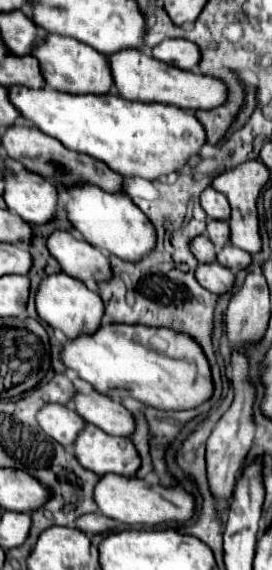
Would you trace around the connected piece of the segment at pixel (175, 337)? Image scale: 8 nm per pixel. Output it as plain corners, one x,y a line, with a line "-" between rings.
104,324
92,336
84,334
76,340
66,340
62,346
62,362
76,370
78,376
90,382
100,394
122,398
124,390
130,390
134,400
158,410
192,410
208,402
214,394
212,370
204,350
192,336
172,328
154,328
144,324

